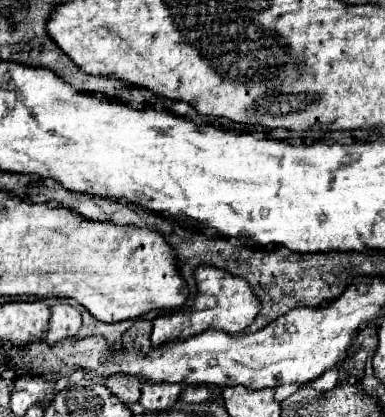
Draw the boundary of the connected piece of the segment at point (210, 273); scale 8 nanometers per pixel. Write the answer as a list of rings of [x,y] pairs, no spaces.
[[[198,266],[194,270],[194,278],[198,282],[198,294],[192,306],[174,310],[170,314],[162,314],[154,320],[152,328],[152,346],[160,346],[170,340],[188,338],[200,332],[206,332],[210,328],[226,330],[228,334],[240,334],[246,326],[250,326],[260,312],[260,298],[254,294],[248,280],[232,276],[226,270],[214,268],[214,266]]]

